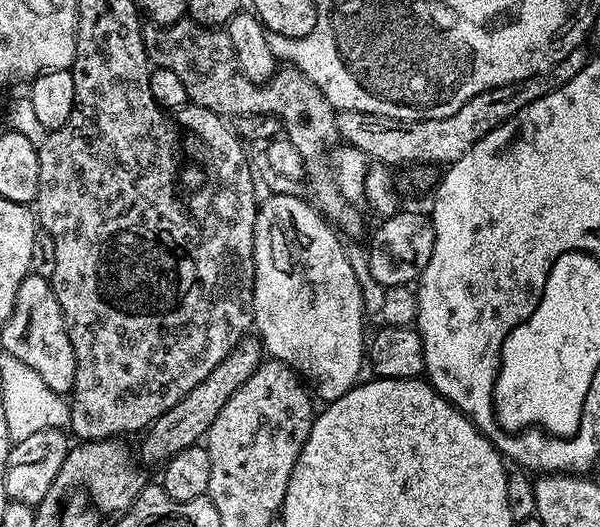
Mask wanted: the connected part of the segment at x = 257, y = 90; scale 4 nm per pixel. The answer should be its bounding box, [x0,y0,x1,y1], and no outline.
[229,65,364,239]

